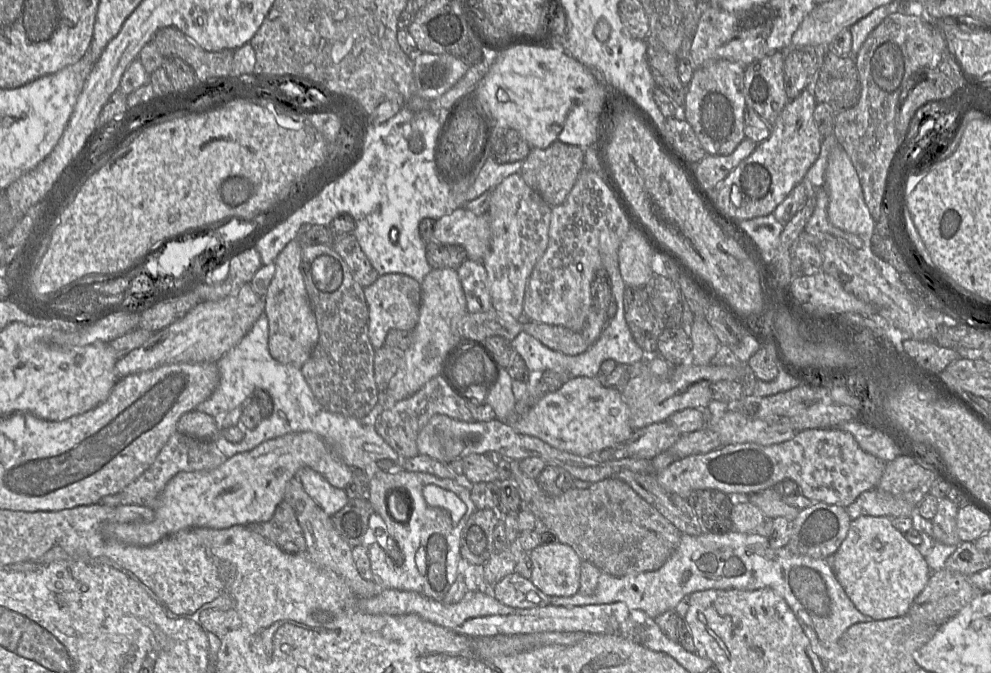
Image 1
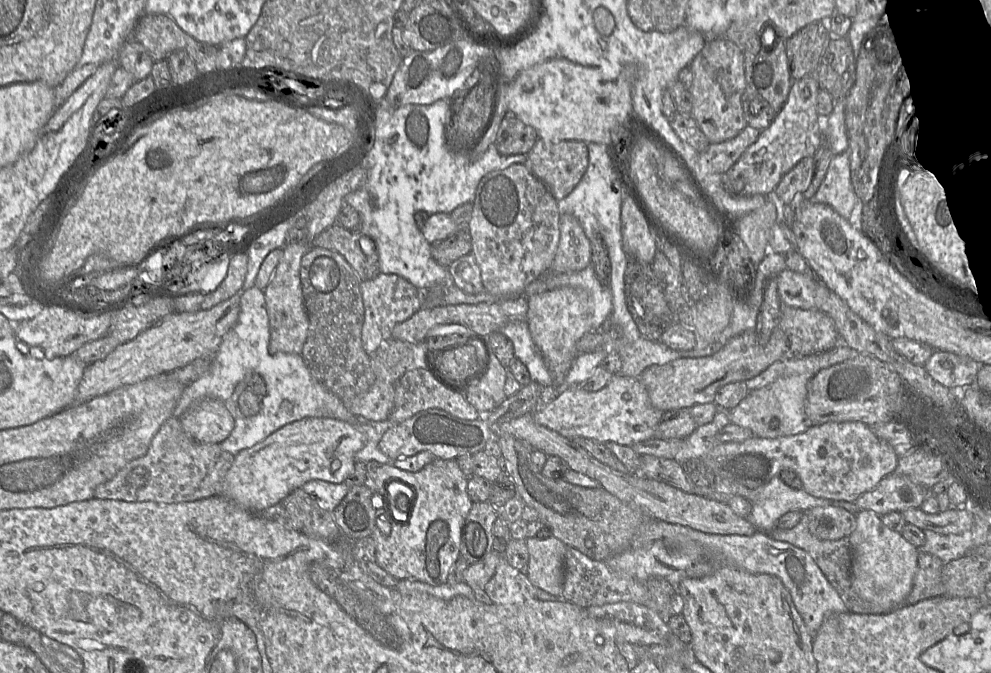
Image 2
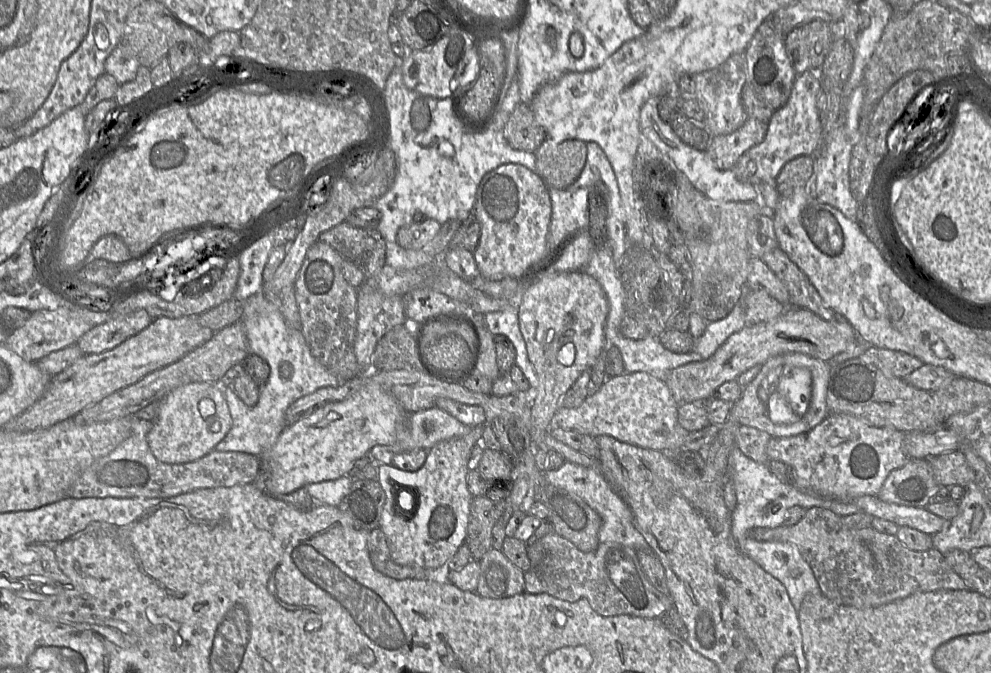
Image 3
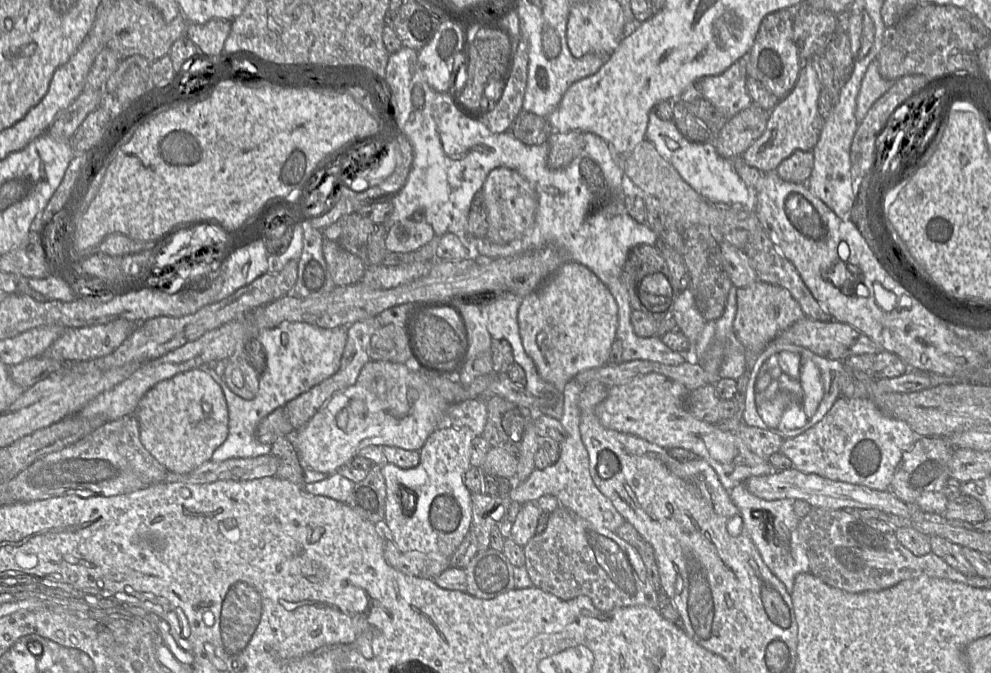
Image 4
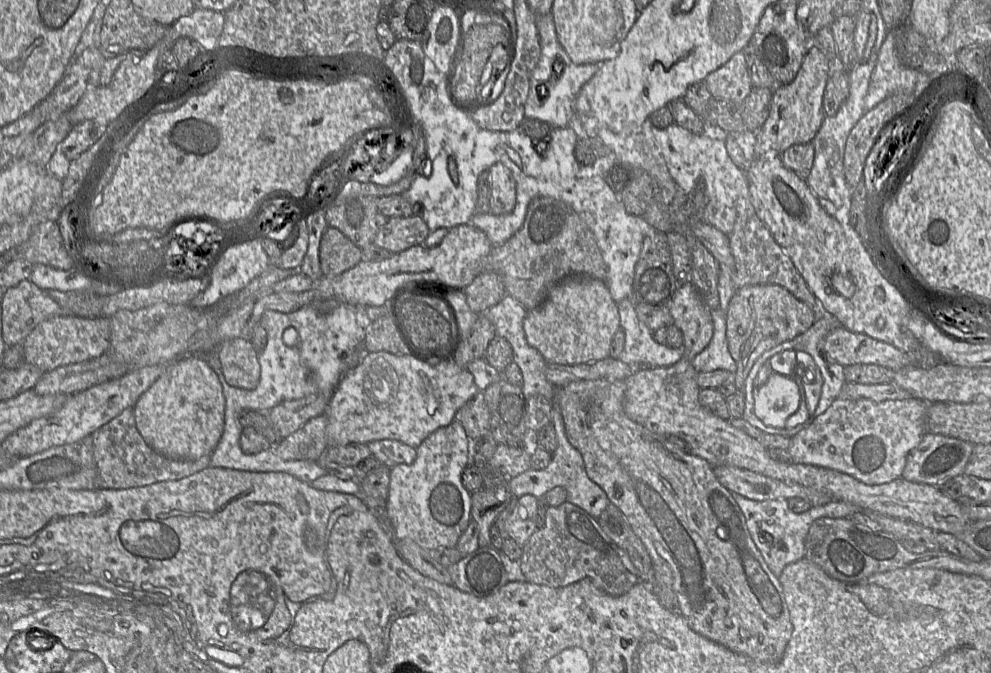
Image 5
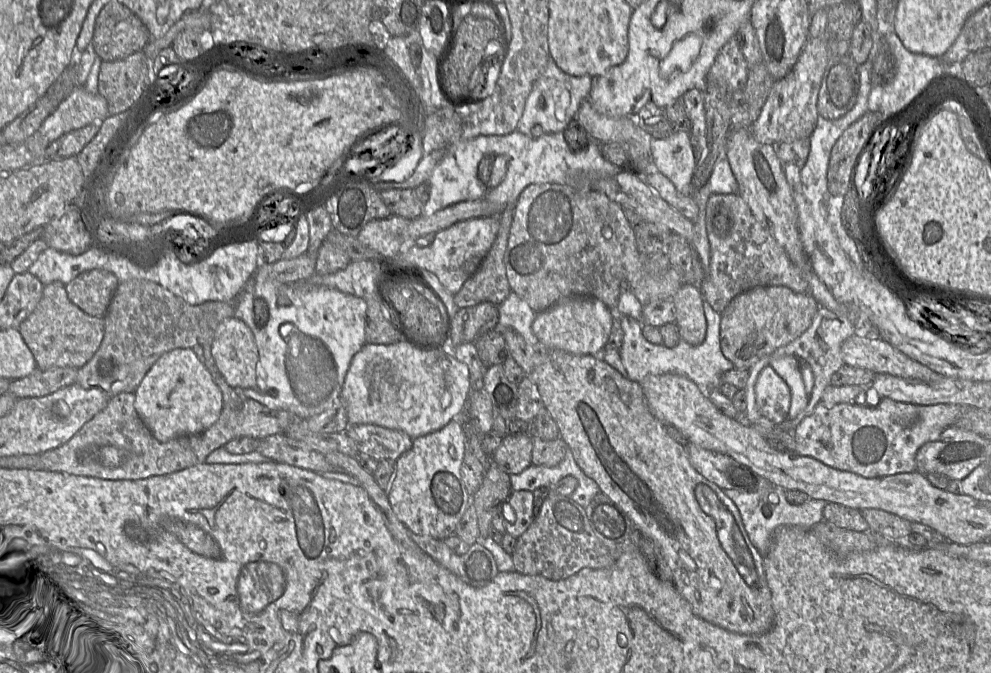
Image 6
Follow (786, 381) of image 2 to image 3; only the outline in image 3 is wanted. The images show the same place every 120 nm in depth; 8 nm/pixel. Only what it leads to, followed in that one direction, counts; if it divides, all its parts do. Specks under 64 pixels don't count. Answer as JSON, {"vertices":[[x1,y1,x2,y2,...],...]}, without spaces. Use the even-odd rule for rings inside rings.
{"vertices":[[793,352,785,353,770,358,761,365,761,370,755,378,744,387,740,398,732,404,730,416,734,416,740,425,753,427,768,433,772,438,783,438,795,436,800,433,805,433,820,424,828,416,828,407,826,402,828,380,831,371,831,366,827,361,819,360,803,353],[781,366,785,367,801,367,809,370,812,381,811,400,807,411,803,416,799,416,791,409,787,401,777,392,774,393,765,402,758,397,758,389,766,378,769,369]]}

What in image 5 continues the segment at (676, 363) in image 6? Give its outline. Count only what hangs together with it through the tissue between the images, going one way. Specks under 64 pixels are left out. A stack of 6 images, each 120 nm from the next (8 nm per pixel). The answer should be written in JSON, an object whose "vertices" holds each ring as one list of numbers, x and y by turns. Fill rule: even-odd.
{"vertices":[[631,298,621,300,617,303,617,307,620,316,620,327,625,332,625,344,618,357,619,360,631,366,661,367,671,366,683,357,683,348,672,348,667,344,660,344,654,340,653,331,639,320,636,313,636,304],[720,308,711,311,713,335,707,347,695,356,693,367,699,372,727,370,735,374,737,365,728,348,726,314]]}

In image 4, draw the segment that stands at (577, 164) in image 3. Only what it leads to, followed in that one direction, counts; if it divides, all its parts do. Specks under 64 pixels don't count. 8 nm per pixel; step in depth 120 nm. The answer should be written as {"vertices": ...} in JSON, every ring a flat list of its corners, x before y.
{"vertices":[[577,130,554,132,548,139,547,165,551,170,566,168,585,148,584,133]]}

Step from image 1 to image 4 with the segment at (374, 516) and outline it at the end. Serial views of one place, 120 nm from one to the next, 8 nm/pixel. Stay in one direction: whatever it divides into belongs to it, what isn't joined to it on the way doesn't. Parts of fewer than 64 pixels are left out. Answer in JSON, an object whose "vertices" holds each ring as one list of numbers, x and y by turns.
{"vertices":[[442,425,424,443,417,466,404,469,388,462,382,464,382,474,386,483,384,519,392,533,393,542,401,552,422,552,450,559,472,528,471,492,464,480,465,473,471,466,471,444,476,437,468,427]]}

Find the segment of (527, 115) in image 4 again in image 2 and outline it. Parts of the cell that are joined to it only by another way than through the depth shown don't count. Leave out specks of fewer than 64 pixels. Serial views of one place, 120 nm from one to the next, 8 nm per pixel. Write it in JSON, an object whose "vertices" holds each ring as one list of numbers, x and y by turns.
{"vertices":[[508,111,497,131,494,145,502,155,528,154,538,139,533,127]]}

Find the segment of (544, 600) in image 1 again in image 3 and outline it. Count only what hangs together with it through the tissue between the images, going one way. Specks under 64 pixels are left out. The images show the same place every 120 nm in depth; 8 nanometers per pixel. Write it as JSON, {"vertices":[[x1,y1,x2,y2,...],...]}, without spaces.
{"vertices":[[491,548,480,560,476,592,485,598,506,598,525,592,524,572,505,556]]}

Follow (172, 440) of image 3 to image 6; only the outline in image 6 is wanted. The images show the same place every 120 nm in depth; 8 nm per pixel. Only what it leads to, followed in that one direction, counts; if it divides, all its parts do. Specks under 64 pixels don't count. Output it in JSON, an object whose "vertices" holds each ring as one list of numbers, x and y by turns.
{"vertices":[[176,349,162,355,134,393,136,412,159,442,202,433,219,419,223,411,222,392,192,349]]}

